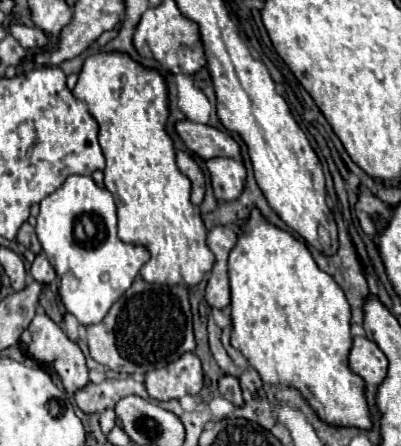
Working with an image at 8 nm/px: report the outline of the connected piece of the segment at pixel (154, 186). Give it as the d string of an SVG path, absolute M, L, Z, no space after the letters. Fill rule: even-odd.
M98 52L84 60L72 94L86 104L100 128L98 140L106 158L104 186L112 192L118 206L118 236L122 242L146 244L150 250L150 260L142 266L140 276L156 284L184 282L186 286L196 286L212 268L214 254L206 246L206 226L202 216L190 202L190 180L178 170L174 142L166 132L170 116L166 78L156 68L146 68L132 60L126 52Z

